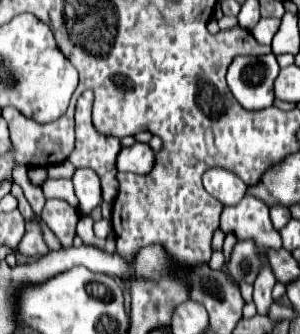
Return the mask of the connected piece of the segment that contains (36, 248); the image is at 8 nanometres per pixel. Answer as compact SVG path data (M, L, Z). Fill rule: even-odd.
M39 219L35 221L27 221L27 229L25 235L17 247L17 251L25 257L35 257L35 255L47 255L49 247L43 239L43 229L39 225Z

